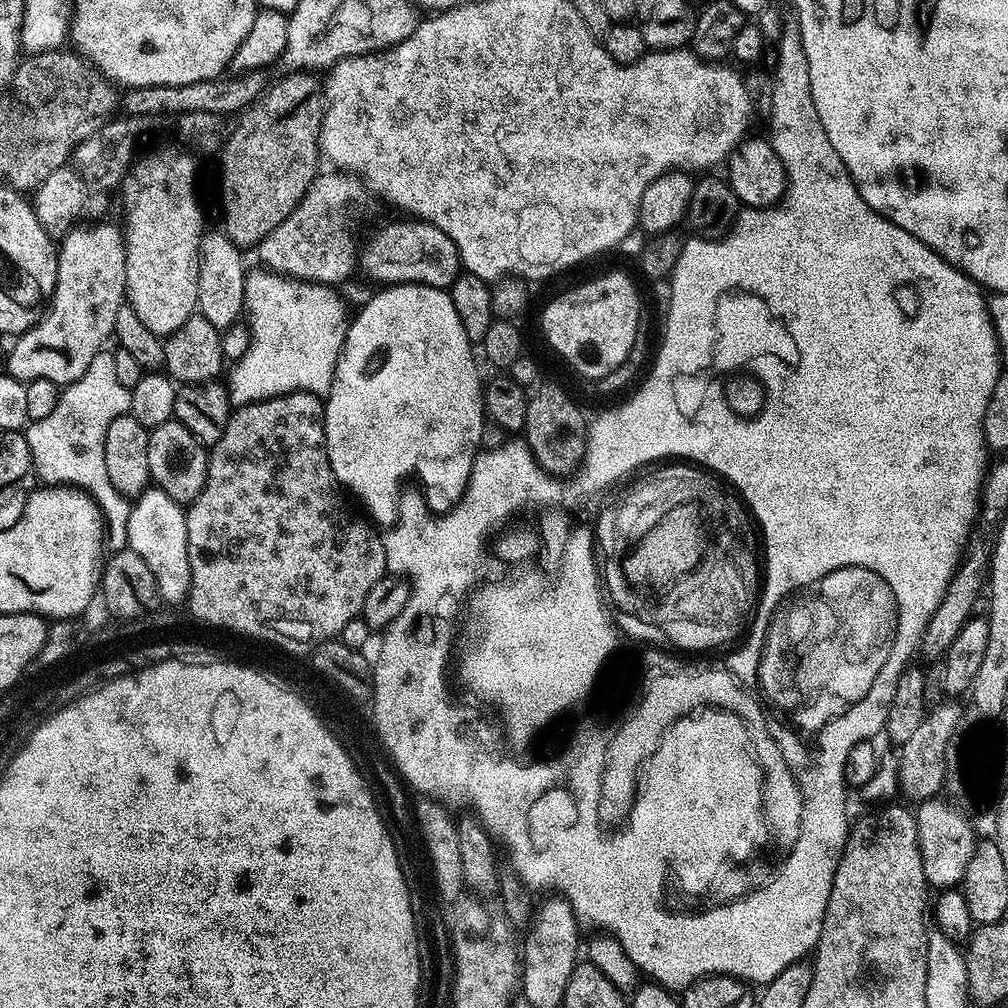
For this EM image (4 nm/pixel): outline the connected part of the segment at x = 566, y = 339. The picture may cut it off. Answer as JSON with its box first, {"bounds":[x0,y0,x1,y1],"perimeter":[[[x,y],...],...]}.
{"bounds":[540,272,640,382],"perimeter":[[[608,272],[605,276],[596,276],[561,296],[556,296],[544,308],[540,316],[540,328],[548,339],[548,344],[577,372],[591,382],[597,382],[610,374],[615,367],[621,366],[630,354],[632,347],[636,346],[635,336],[638,330],[640,311],[640,296],[632,285],[632,280],[624,272]]]}

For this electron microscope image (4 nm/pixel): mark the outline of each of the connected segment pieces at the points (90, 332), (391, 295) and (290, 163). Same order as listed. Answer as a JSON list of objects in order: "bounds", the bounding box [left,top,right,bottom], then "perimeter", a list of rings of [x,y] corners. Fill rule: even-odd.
[{"bounds":[7,222,126,386],"perimeter":[[[100,222],[95,226],[80,226],[63,237],[58,248],[56,261],[56,285],[52,299],[40,320],[28,332],[15,337],[12,353],[8,356],[7,375],[16,380],[29,382],[36,379],[48,379],[59,386],[67,386],[82,378],[94,356],[105,351],[107,340],[113,339],[116,331],[118,310],[125,303],[126,258],[124,257],[124,237],[121,229],[109,222]]]},{"bounds":[324,284,486,526],"perimeter":[[[396,284],[387,285],[380,292],[372,297],[364,308],[349,321],[347,334],[344,336],[344,344],[341,348],[339,358],[336,360],[335,374],[331,388],[326,393],[324,406],[324,449],[330,458],[330,466],[336,475],[336,481],[340,487],[347,490],[353,497],[364,503],[363,511],[377,525],[391,526],[396,523],[396,513],[398,511],[398,497],[402,491],[400,479],[408,476],[411,472],[416,472],[416,476],[421,480],[422,491],[427,499],[429,508],[439,514],[447,512],[453,504],[458,503],[462,494],[468,489],[468,479],[472,473],[472,467],[476,461],[478,453],[481,451],[482,443],[480,439],[484,436],[484,424],[486,425],[486,413],[484,410],[483,379],[480,380],[480,372],[474,360],[473,341],[469,340],[466,330],[463,329],[462,322],[458,319],[458,312],[454,307],[451,293],[443,288],[430,287],[425,284]],[[372,350],[390,350],[390,366],[382,370],[374,380],[360,380],[360,370],[364,366],[364,358]]]},{"bounds":[220,71,322,250],"perimeter":[[[291,71],[284,76],[286,77],[278,84],[274,85],[273,83],[255,103],[249,105],[239,113],[238,119],[240,119],[240,125],[231,131],[228,137],[228,143],[223,145],[222,148],[222,152],[224,152],[224,157],[220,160],[220,200],[224,203],[224,227],[222,227],[222,232],[241,250],[247,250],[247,248],[255,249],[279,226],[279,224],[286,222],[288,215],[296,209],[298,202],[302,202],[306,190],[311,186],[313,180],[315,180],[318,175],[316,159],[321,159],[322,156],[320,151],[320,122],[284,122],[284,120],[280,120],[280,118],[282,118],[298,100],[304,100],[304,98],[308,98],[308,96],[317,96],[322,91],[321,81],[319,79],[316,81],[314,78],[316,76],[313,75],[311,71]]]}]

